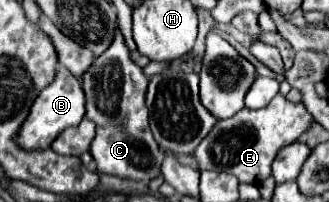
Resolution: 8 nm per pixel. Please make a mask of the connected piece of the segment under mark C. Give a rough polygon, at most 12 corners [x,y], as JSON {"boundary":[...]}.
{"boundary":[[117,32],[87,74],[99,172],[161,176],[147,78]]}

